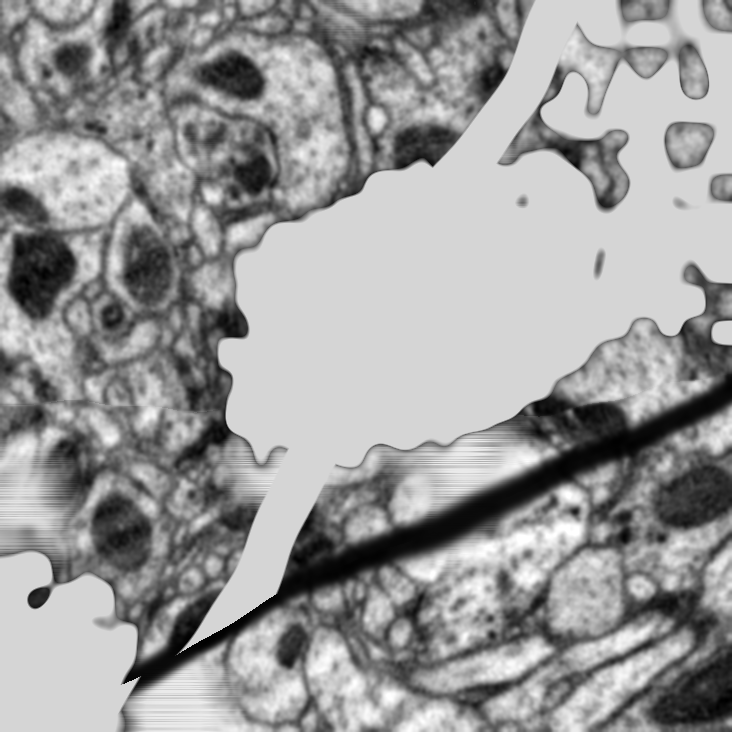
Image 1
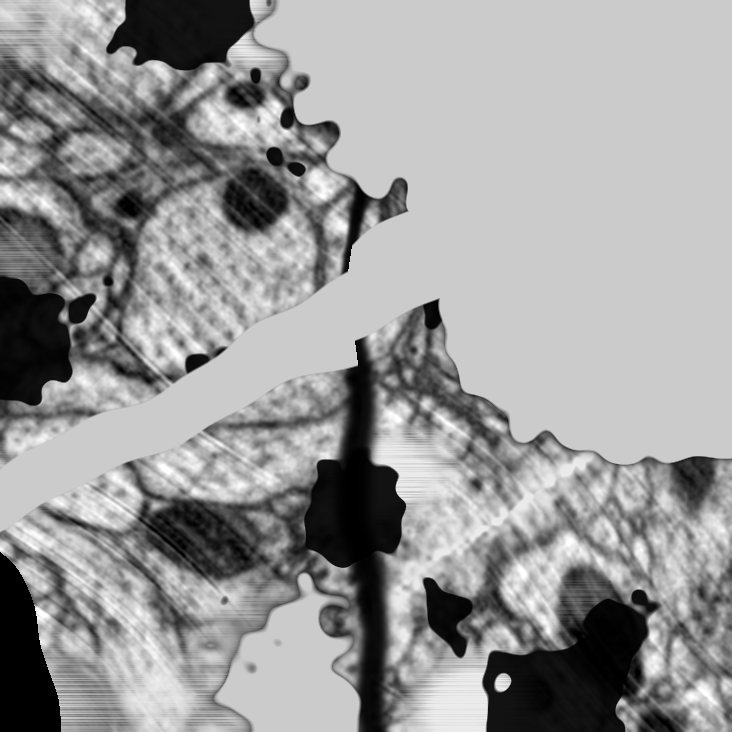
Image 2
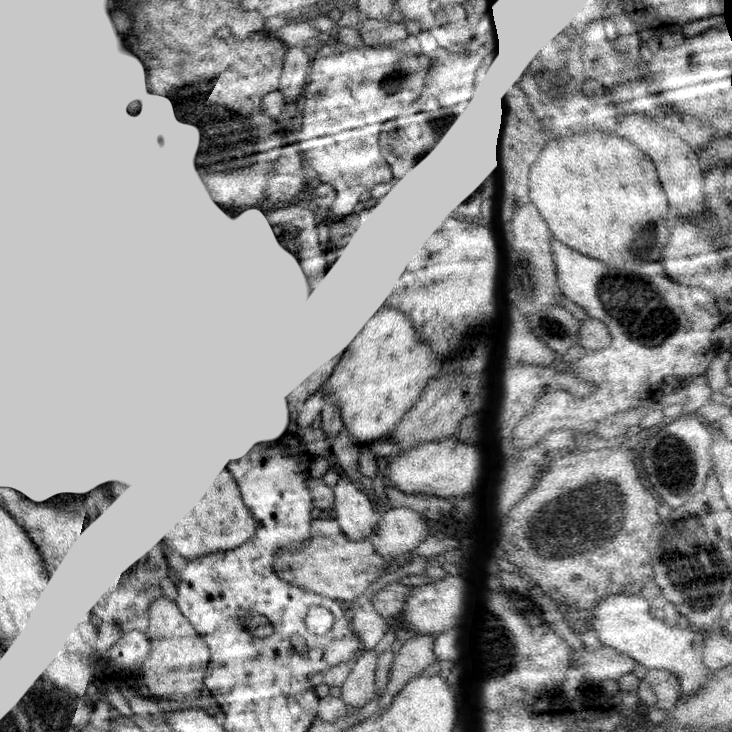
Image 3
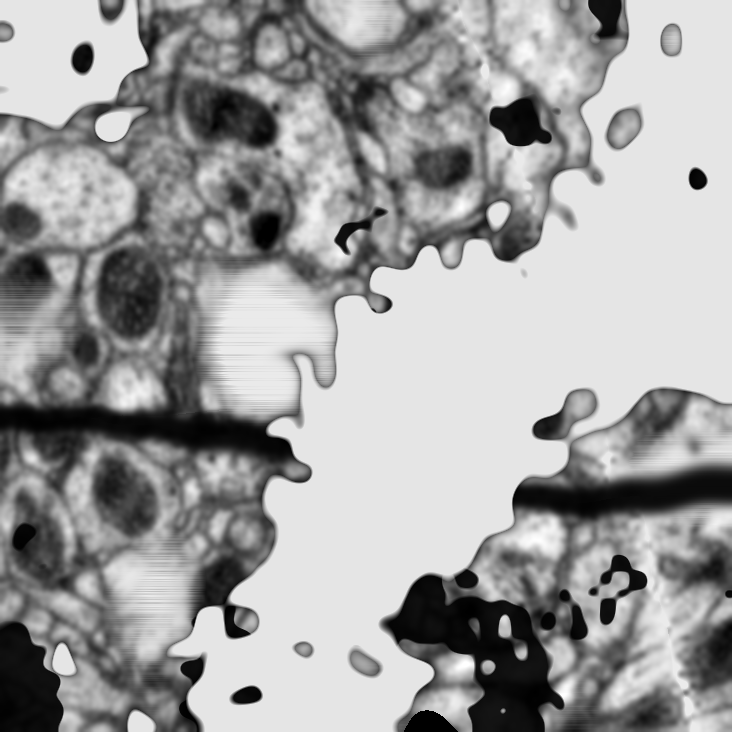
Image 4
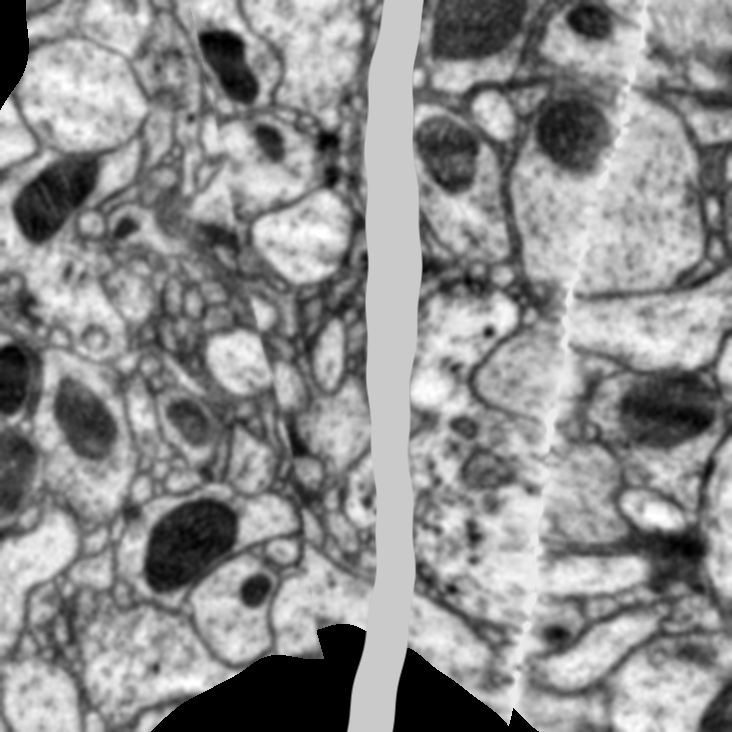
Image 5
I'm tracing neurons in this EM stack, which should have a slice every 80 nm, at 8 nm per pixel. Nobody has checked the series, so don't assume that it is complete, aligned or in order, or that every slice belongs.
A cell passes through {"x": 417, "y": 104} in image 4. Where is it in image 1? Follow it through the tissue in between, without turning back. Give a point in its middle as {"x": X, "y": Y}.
{"x": 415, "y": 60}

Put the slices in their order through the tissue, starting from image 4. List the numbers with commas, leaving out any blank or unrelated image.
4, 1, 3, 5, 2

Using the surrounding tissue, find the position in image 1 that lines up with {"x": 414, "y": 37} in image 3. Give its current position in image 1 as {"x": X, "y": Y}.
{"x": 214, "y": 37}

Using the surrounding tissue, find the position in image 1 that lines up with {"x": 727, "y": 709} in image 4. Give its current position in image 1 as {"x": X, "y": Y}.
{"x": 727, "y": 730}

